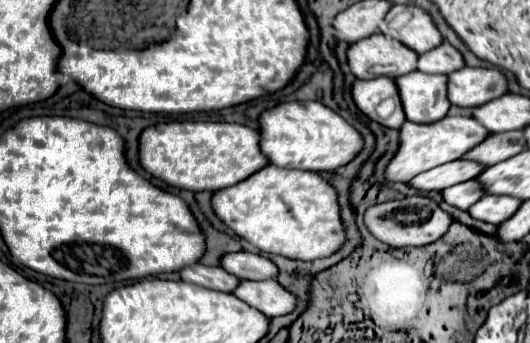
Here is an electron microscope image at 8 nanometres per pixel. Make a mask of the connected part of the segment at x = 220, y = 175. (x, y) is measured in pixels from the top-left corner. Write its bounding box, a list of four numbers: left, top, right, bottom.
[139,122,267,192]

